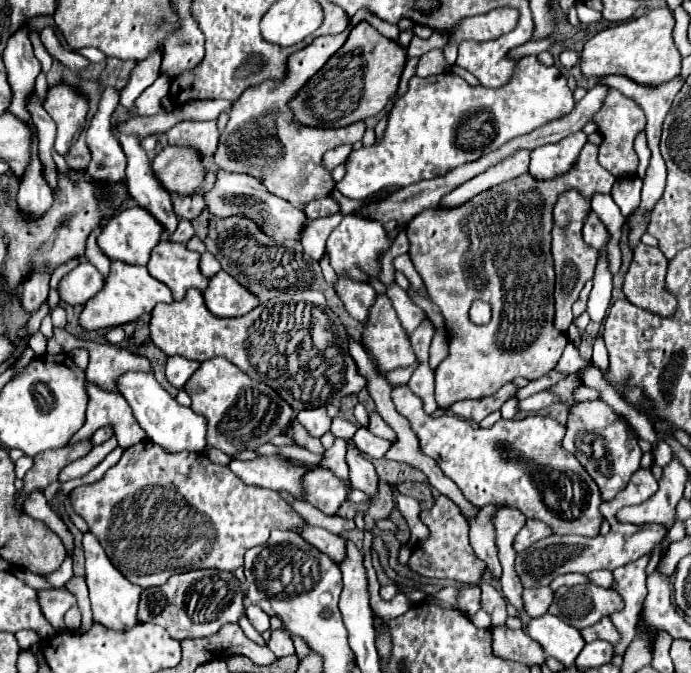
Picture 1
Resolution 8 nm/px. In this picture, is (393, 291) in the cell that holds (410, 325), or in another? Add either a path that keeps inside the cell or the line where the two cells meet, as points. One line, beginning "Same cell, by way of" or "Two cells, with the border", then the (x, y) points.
Same cell, by way of (404, 307)

